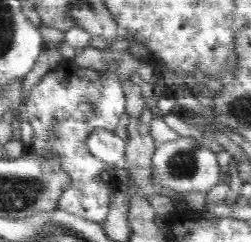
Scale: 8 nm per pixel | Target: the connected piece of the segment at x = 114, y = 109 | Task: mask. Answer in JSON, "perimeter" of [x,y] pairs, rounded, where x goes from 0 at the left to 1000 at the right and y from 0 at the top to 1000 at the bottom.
{"perimeter":[[[247,248],[211,293],[183,302],[159,343],[120,384],[100,426],[104,467],[120,517],[135,533],[135,579],[108,612],[143,620],[167,636],[175,661],[215,628],[215,645],[239,669],[239,694],[279,727],[287,760],[259,785],[251,814],[231,831],[227,855],[263,880],[410,926],[430,897],[442,860],[442,818],[462,806],[470,760],[454,756],[446,727],[422,707],[418,674],[363,636],[347,607],[347,566],[375,533],[430,533],[458,541],[474,517],[482,479],[502,463],[506,426],[494,405],[490,351],[462,302],[462,277],[430,293],[375,293],[307,277],[291,248]]]}

